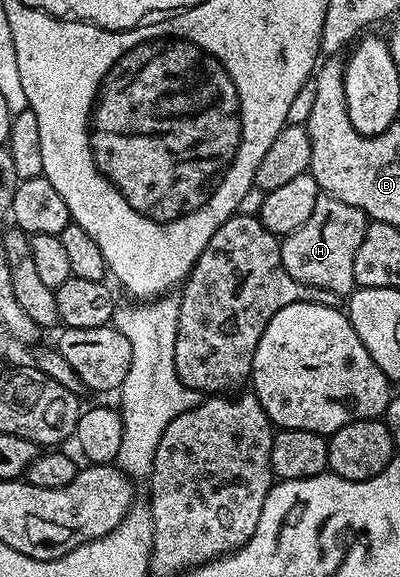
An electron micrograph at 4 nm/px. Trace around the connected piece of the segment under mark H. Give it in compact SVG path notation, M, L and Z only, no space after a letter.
M319 194L308 221L281 240L282 268L304 285L328 289L339 297L349 296L356 287L352 264L360 241L364 241L367 222L367 215L360 209L331 195Z

